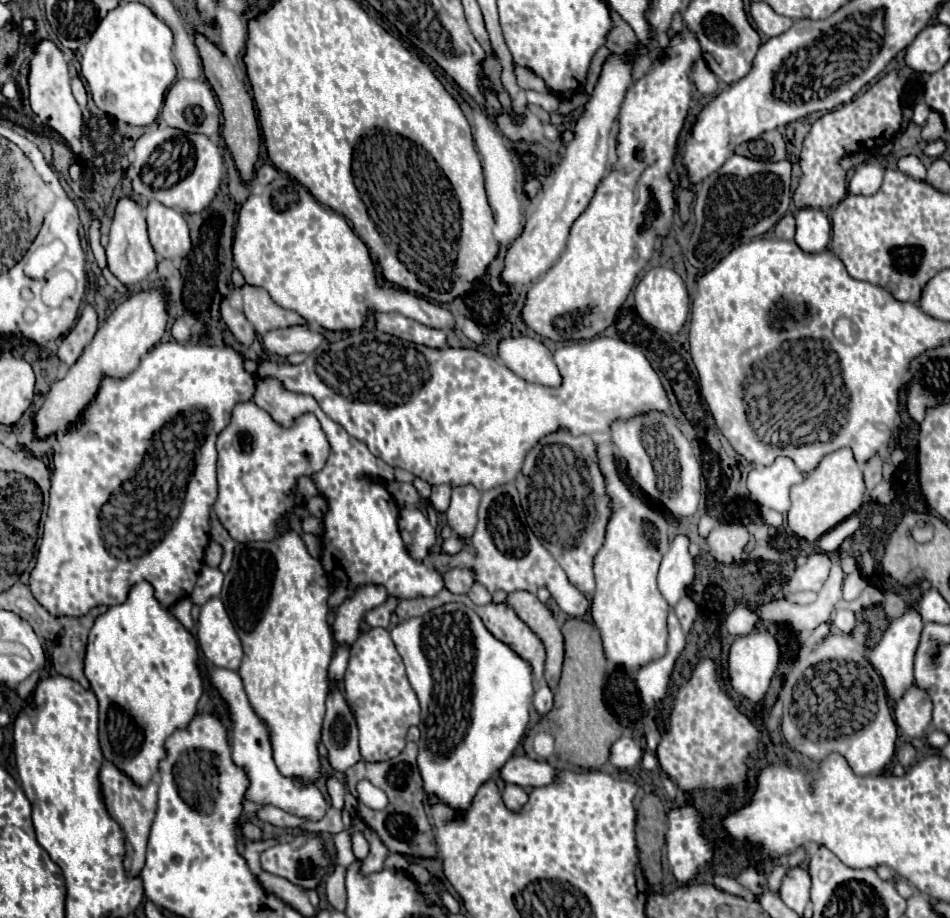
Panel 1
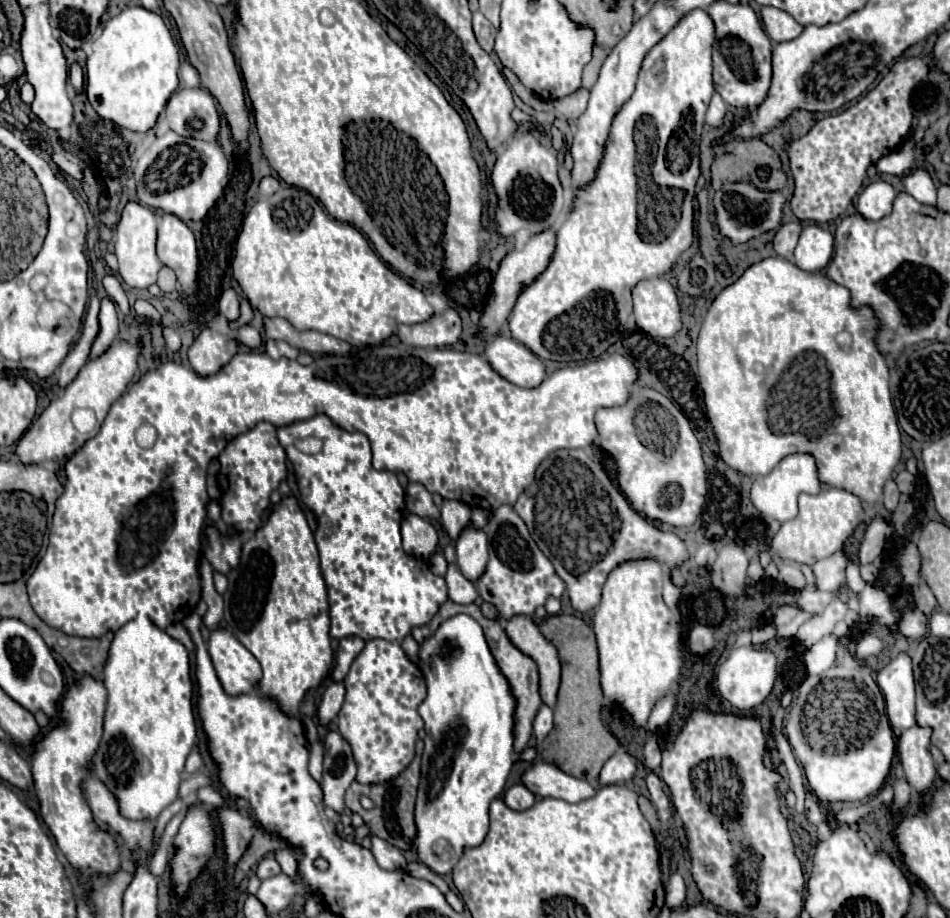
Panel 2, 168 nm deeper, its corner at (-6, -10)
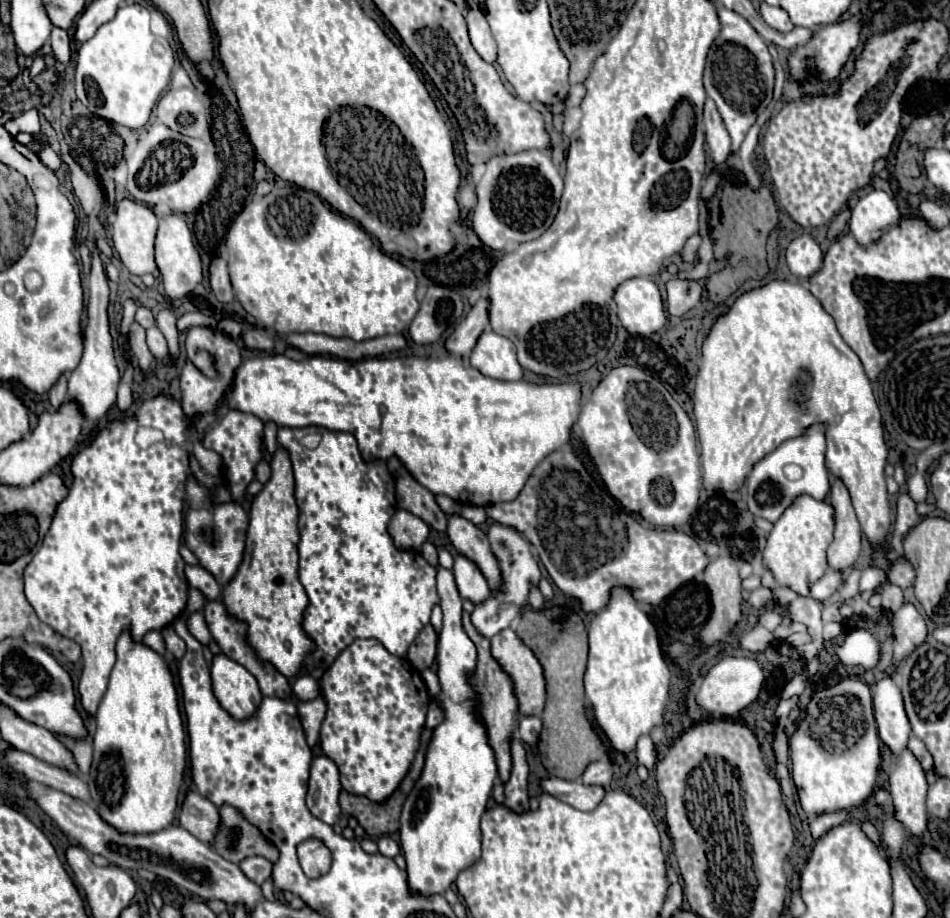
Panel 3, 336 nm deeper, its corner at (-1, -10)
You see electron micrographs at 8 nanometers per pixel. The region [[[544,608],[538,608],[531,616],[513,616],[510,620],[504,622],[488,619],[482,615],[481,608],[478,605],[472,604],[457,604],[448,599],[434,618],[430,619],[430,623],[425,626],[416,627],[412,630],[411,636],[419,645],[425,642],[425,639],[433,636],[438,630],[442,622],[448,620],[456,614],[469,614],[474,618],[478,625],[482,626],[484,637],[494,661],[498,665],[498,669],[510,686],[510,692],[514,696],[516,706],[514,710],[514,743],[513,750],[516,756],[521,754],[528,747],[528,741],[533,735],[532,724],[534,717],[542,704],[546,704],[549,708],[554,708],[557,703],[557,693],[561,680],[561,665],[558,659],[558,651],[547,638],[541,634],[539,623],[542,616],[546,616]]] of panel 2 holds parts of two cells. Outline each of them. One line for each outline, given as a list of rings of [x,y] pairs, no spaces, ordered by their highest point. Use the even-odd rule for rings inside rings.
[[[448,599],[440,606],[437,614],[434,615],[434,618],[430,619],[430,623],[427,623],[425,626],[414,628],[411,632],[411,636],[419,645],[422,645],[423,642],[425,642],[425,639],[428,639],[435,634],[442,622],[448,620],[451,616],[460,613],[469,614],[470,617],[478,622],[478,625],[482,626],[484,637],[486,637],[486,642],[488,647],[490,647],[490,652],[494,661],[498,665],[498,669],[500,669],[502,676],[506,678],[508,686],[510,686],[510,692],[512,693],[512,696],[514,696],[514,701],[516,701],[514,710],[513,750],[515,755],[518,756],[528,747],[528,741],[531,740],[530,738],[533,735],[532,724],[534,717],[543,703],[539,694],[538,667],[536,667],[534,660],[526,657],[526,654],[522,654],[518,648],[515,648],[515,646],[512,645],[512,642],[507,638],[504,624],[495,619],[492,620],[484,617],[481,608],[474,603],[466,605],[457,604],[457,602],[452,602],[452,600]]]
[[[538,608],[531,616],[513,616],[504,622],[504,629],[512,645],[534,660],[538,667],[540,699],[549,708],[554,708],[562,669],[556,647],[539,629],[540,618],[546,616],[546,611]]]

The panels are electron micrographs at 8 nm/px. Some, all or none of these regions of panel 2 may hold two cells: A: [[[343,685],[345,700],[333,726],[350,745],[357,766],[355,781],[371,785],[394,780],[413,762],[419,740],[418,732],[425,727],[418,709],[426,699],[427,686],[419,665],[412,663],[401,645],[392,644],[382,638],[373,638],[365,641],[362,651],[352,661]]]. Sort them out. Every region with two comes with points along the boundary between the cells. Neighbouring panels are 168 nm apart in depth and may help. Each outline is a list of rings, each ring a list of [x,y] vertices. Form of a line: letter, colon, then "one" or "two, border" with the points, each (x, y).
A: one

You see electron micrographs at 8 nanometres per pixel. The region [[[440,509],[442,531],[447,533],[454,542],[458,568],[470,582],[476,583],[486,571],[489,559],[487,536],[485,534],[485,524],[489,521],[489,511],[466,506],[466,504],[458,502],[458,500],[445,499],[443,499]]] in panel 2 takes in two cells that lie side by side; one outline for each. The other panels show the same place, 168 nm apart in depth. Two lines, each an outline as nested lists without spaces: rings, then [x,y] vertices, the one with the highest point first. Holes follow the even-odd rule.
[[[445,500],[441,509],[442,531],[447,533],[448,536],[454,541],[460,537],[460,533],[472,523],[471,506],[466,506],[458,500]]]
[[[473,507],[472,523],[460,533],[454,541],[457,564],[460,572],[470,582],[476,583],[486,571],[489,559],[485,524],[488,523],[489,511]]]

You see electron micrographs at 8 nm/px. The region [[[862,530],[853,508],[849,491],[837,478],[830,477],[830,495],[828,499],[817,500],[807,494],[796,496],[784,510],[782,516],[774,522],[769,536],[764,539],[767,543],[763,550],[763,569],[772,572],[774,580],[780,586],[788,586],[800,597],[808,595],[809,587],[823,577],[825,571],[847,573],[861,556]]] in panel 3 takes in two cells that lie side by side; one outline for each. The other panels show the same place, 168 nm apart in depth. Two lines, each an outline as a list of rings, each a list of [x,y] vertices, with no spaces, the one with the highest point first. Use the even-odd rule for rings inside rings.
[[[830,477],[828,501],[835,509],[834,540],[826,550],[828,571],[847,573],[861,556],[862,530],[849,491],[837,478]]]
[[[807,494],[796,496],[791,504],[784,510],[782,516],[774,522],[773,529],[769,536],[764,539],[767,543],[765,550],[763,550],[763,569],[768,569],[772,572],[774,580],[780,586],[788,586],[798,593],[800,597],[808,595],[809,587],[811,587],[816,580],[823,577],[825,571],[828,571],[828,562],[826,558],[826,550],[834,540],[835,528],[835,509],[828,499],[817,500]]]

